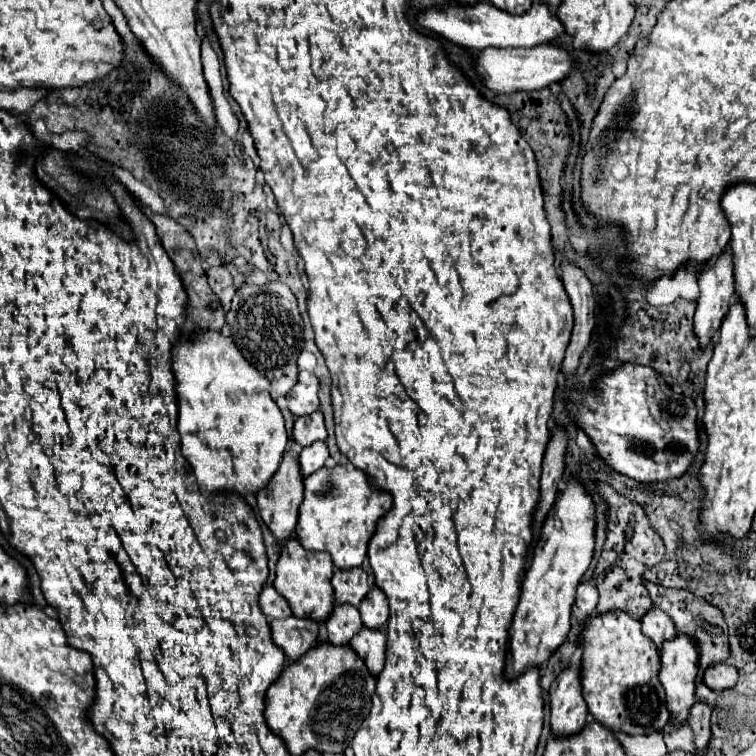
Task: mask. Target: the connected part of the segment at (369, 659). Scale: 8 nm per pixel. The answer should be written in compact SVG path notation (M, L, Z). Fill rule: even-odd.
M361 629L361 633L357 633L357 637L353 637L353 641L349 643L353 649L357 649L357 653L361 653L361 659L365 659L365 665L369 667L369 671L373 675L379 675L385 663L385 631L383 629Z

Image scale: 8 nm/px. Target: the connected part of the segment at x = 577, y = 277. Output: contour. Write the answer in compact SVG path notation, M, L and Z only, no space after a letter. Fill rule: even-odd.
M563 259L561 279L563 279L565 291L571 299L571 305L575 309L575 327L573 327L571 343L567 347L565 361L563 361L563 377L567 381L571 381L577 373L583 351L587 349L587 345L591 341L591 333L595 327L595 305L597 305L597 301L595 301L591 281L587 279L585 271L577 263Z

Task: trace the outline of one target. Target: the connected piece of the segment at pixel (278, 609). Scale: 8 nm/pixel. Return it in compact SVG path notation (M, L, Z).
M273 585L263 587L263 591L259 595L259 605L261 605L261 611L271 619L283 619L283 617L291 615L289 603L277 593L277 589Z

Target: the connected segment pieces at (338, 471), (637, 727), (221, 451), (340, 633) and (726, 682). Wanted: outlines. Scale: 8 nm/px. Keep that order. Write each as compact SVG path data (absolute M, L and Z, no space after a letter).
M323 441L305 447L299 455L301 473L305 477L305 499L299 509L295 535L299 537L301 545L307 551L331 553L331 559L339 569L361 567L367 555L367 543L375 533L377 521L389 511L391 497L389 491L373 487L369 475L361 473L351 463L335 465L331 469L323 467L327 459L329 459L329 449Z
M629 613L595 615L583 623L583 697L589 713L605 727L627 735L649 735L663 731L671 713L665 705L665 689L661 689L659 669L661 653L649 637L643 635L641 623Z
M207 331L195 337L195 341L179 341L173 349L173 373L177 379L179 397L179 433L181 453L191 463L203 493L237 493L241 497L257 495L259 489L267 489L273 473L285 453L287 431L285 421L271 399L269 381L257 373L249 361L239 353L235 343L219 331Z
M335 605L325 621L325 627L329 631L329 643L347 645L351 637L363 627L359 609L355 605Z
M717 663L717 665L711 665L707 667L705 675L703 675L703 681L707 687L711 687L713 691L721 693L725 689L731 689L739 679L739 671L737 667L733 665L727 665L727 663Z

